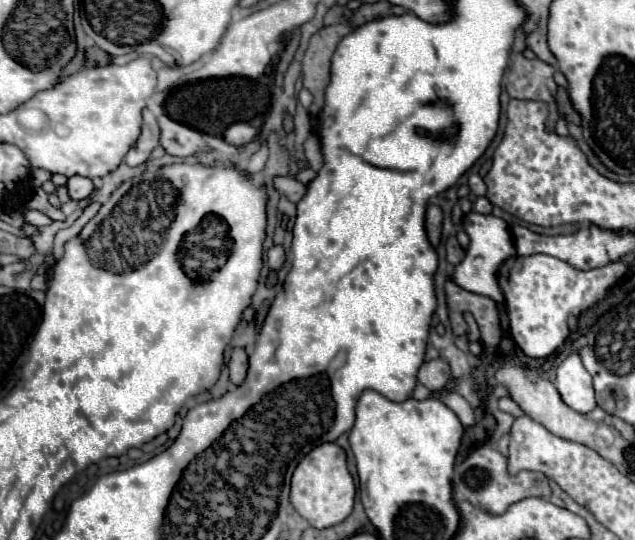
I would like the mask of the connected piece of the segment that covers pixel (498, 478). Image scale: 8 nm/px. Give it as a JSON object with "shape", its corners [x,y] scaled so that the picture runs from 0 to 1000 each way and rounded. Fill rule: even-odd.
{"shape":[[[770,824],[751,828],[726,861],[717,865],[713,887],[713,924],[735,924],[748,939],[757,939],[761,946],[773,954],[795,950],[795,943],[827,920],[865,920],[868,902],[858,880],[843,872],[820,872],[817,880],[805,883],[798,876],[798,846],[792,846],[786,835],[773,831]]]}

